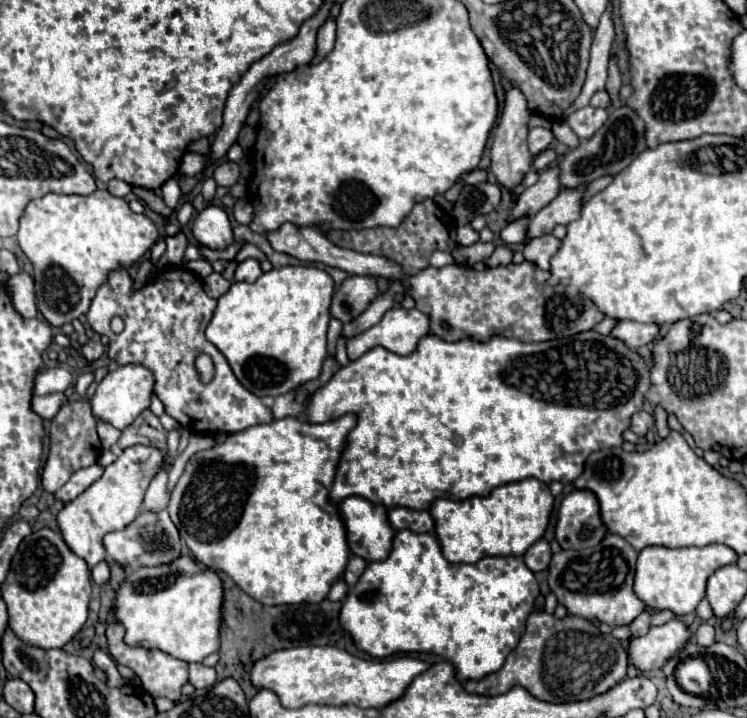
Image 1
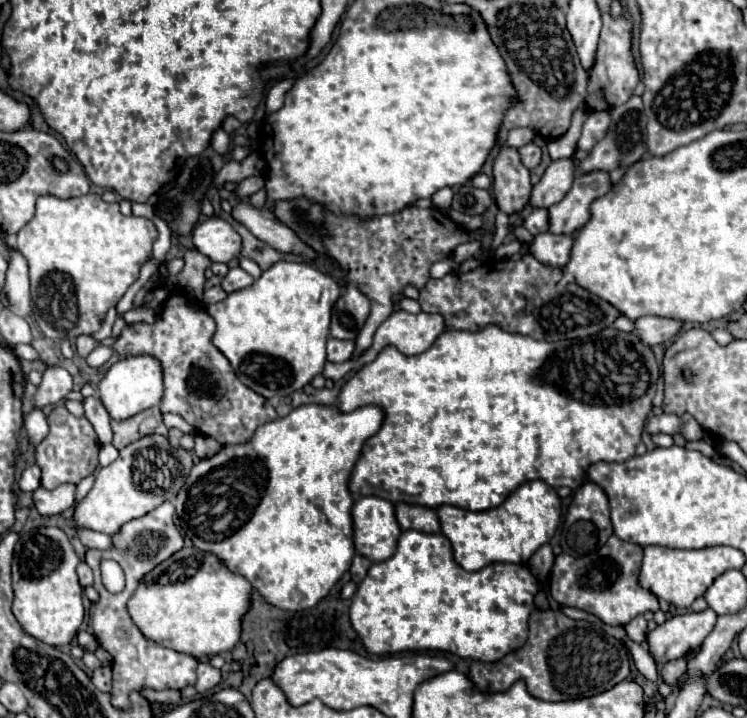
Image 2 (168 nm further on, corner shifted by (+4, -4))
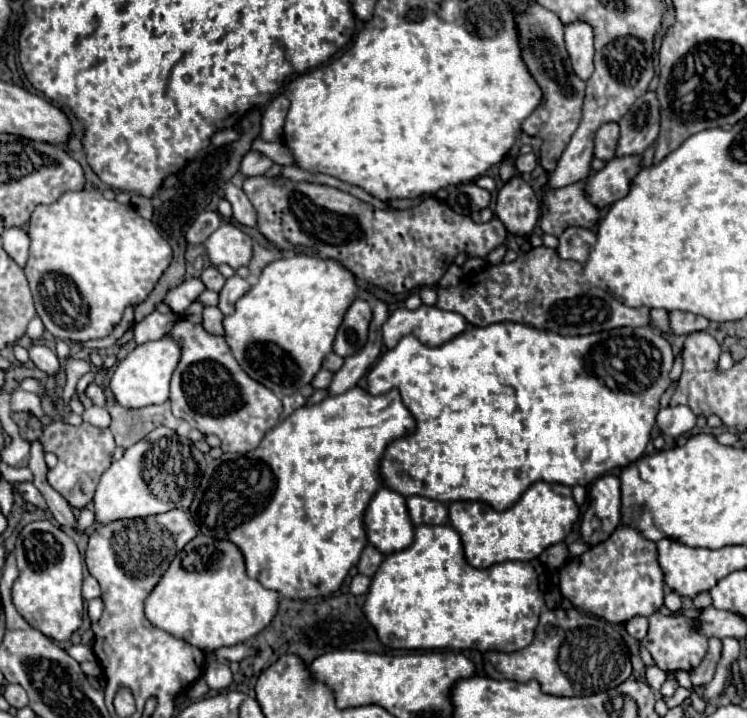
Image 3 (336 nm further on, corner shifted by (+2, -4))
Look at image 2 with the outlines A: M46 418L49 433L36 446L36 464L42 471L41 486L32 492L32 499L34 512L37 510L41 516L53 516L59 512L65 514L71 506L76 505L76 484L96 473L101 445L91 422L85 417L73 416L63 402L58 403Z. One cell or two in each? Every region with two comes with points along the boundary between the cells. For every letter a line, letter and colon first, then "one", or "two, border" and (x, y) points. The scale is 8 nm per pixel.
A: two, border (75, 485), (66, 482), (53, 489), (40, 487)

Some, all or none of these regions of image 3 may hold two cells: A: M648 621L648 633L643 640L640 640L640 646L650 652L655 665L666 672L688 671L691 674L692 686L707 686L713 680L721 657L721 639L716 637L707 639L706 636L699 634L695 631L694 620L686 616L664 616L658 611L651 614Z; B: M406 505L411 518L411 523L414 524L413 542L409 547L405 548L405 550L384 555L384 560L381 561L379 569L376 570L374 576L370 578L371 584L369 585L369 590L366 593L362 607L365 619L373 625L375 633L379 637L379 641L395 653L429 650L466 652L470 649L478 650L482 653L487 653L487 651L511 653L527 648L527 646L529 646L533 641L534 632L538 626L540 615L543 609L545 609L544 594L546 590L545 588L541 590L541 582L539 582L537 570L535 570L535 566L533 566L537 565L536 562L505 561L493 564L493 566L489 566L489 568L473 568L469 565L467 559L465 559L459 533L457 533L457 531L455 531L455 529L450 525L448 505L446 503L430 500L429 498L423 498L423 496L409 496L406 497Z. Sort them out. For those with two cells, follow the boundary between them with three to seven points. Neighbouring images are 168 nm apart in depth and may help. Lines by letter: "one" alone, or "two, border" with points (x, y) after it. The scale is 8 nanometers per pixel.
A: two, border (708, 639), (706, 653), (701, 661), (687, 670)
B: two, border (449, 525), (421, 523), (414, 527)

